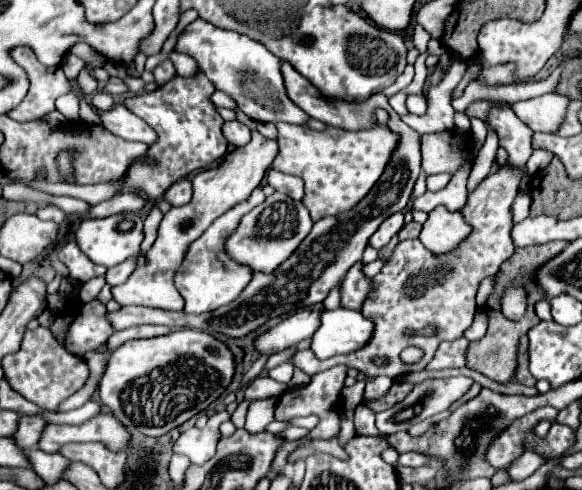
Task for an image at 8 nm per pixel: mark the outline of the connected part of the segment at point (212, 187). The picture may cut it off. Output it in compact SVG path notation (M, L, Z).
M252 131L250 143L236 147L234 151L226 153L224 161L216 169L208 169L198 173L192 179L194 195L192 201L182 207L172 207L158 229L158 239L154 241L152 249L146 253L146 267L136 269L126 283L112 287L112 297L120 305L142 305L142 307L156 307L166 311L182 311L184 299L174 287L174 273L192 241L196 241L214 219L218 219L222 213L226 213L236 203L242 203L250 197L250 193L260 185L264 173L270 169L272 161L276 159L278 143L274 139L264 137L258 131Z

